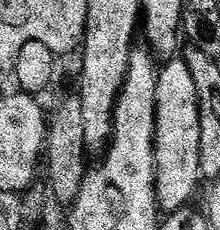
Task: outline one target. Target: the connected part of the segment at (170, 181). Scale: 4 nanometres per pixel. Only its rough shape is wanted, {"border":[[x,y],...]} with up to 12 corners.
{"border":[[183,57],[159,67],[156,203],[202,183],[198,88]]}

